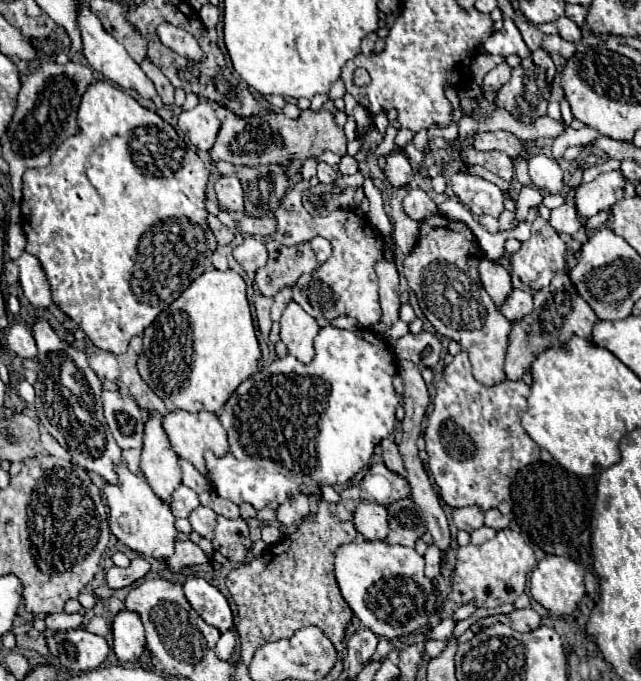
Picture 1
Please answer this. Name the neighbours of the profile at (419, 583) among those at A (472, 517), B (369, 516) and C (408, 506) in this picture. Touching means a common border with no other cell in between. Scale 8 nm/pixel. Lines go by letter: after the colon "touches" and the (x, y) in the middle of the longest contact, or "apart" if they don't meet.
A: apart
B: touches (374, 539)
C: touches (398, 544)

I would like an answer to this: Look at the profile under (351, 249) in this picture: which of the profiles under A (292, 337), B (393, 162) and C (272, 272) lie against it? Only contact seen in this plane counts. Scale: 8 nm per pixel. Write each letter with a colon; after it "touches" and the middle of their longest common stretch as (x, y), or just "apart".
A: touches (304, 309)
B: apart
C: touches (286, 244)

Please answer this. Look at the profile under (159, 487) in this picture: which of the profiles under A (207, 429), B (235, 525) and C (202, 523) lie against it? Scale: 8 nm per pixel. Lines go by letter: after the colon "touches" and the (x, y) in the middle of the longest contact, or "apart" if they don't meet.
A: touches (168, 440)
B: apart
C: apart

